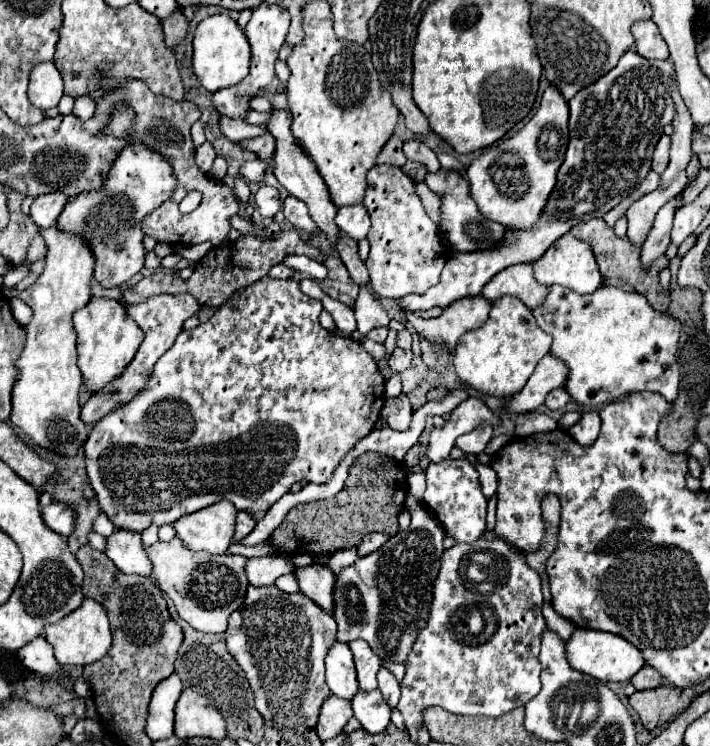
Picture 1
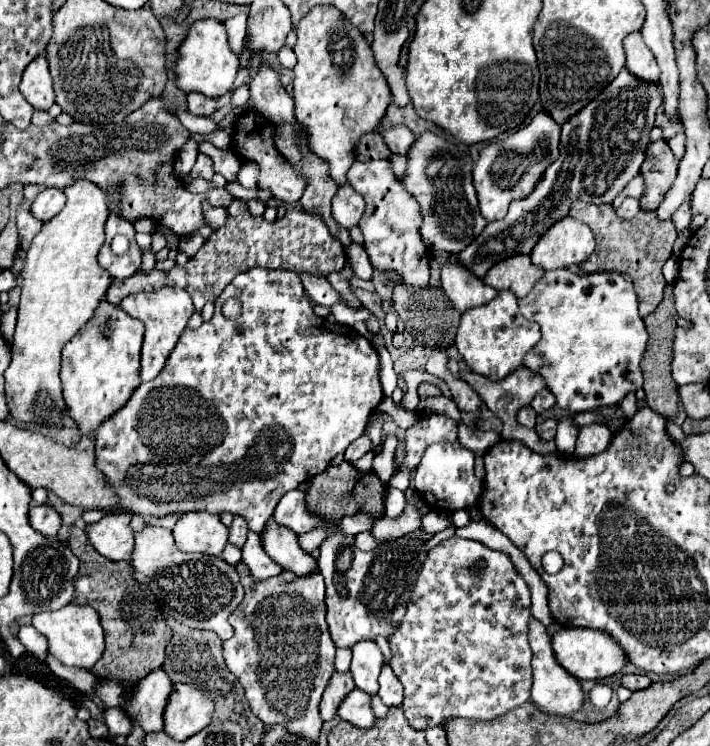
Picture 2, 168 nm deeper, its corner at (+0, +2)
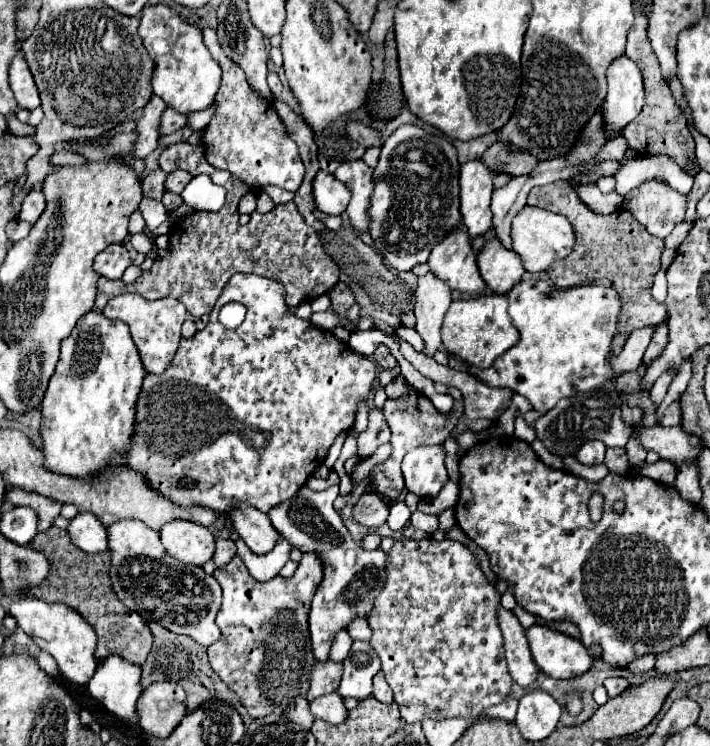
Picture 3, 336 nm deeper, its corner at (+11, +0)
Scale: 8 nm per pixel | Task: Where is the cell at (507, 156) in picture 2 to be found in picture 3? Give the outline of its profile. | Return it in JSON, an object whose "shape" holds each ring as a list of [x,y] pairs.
{"shape":[[[482,160],[466,162],[460,168],[460,212],[470,236],[482,236],[490,230],[490,196],[494,190],[492,176],[494,172],[488,170]]]}

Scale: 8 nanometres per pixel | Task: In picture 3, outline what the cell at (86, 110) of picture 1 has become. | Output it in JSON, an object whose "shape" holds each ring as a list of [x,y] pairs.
{"shape":[[[15,115],[8,120],[8,126],[10,126],[10,132],[16,134],[16,136],[30,136],[30,134],[34,134],[34,128],[28,126],[28,124],[18,122],[18,118]]]}

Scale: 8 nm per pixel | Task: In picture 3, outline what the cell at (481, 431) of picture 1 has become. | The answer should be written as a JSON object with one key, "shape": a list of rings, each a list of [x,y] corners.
{"shape":[[[432,272],[418,278],[418,286],[414,292],[416,294],[414,314],[416,314],[416,330],[426,342],[426,352],[424,352],[426,356],[434,356],[434,352],[442,348],[440,328],[442,328],[442,318],[452,302],[450,292],[452,290],[448,288],[448,284],[444,284]]]}

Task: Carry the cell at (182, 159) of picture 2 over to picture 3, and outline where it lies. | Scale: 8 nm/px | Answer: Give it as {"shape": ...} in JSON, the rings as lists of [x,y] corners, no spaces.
{"shape":[[[158,168],[156,172],[152,172],[144,182],[142,182],[142,190],[144,190],[144,196],[152,198],[152,200],[160,200],[162,194],[164,194],[164,180],[166,180],[166,174]]]}

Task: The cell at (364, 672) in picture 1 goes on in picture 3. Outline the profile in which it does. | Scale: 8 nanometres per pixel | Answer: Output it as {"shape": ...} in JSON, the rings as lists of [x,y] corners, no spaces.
{"shape":[[[354,642],[346,656],[342,682],[338,688],[340,696],[366,700],[372,696],[372,678],[380,670],[380,658],[372,652],[368,642]]]}

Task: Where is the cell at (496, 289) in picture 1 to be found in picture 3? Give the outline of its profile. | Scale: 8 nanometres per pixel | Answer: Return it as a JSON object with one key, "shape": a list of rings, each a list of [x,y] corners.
{"shape":[[[492,240],[492,244],[484,244],[484,248],[480,248],[478,268],[488,288],[498,294],[506,294],[526,272],[520,256],[506,250],[498,240]]]}

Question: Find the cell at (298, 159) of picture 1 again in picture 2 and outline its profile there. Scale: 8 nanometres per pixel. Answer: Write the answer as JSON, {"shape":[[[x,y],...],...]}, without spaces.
{"shape":[[[267,62],[259,66],[259,74],[253,78],[249,90],[251,90],[251,108],[263,118],[267,118],[271,124],[275,122],[287,122],[291,126],[299,124],[295,118],[293,98],[281,88],[277,72],[271,70]]]}

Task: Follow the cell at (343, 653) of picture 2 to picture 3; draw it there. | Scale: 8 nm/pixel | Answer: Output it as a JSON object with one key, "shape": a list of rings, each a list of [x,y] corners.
{"shape":[[[342,628],[342,630],[336,634],[336,638],[332,640],[330,660],[338,660],[338,662],[342,662],[342,660],[348,656],[350,646],[352,646],[352,638],[350,638],[348,630],[346,630],[346,628]]]}

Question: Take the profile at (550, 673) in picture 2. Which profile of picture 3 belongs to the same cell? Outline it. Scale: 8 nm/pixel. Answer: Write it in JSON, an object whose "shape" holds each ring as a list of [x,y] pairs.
{"shape":[[[502,606],[498,608],[498,624],[500,624],[502,636],[504,636],[504,656],[508,662],[510,676],[514,678],[516,684],[520,684],[524,688],[532,686],[538,676],[538,666],[534,664],[534,660],[530,656],[524,628],[520,626],[518,618]]]}

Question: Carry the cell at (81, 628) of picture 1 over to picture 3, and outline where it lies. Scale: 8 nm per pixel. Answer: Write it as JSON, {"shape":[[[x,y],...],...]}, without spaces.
{"shape":[[[24,596],[24,598],[12,600],[10,614],[16,618],[18,626],[30,638],[34,638],[34,644],[38,644],[42,650],[54,656],[64,678],[68,678],[72,684],[78,684],[78,686],[88,684],[98,664],[94,658],[96,632],[74,608],[68,608],[66,604],[48,604],[48,602]]]}

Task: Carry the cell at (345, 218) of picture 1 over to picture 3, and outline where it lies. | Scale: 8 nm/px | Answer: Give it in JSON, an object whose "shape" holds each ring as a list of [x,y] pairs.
{"shape":[[[318,172],[312,182],[312,196],[316,200],[318,210],[326,214],[342,214],[350,202],[350,190],[346,184],[336,180],[334,174]]]}

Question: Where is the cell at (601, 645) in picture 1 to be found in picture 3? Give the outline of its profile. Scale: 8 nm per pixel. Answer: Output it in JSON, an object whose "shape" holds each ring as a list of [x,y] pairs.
{"shape":[[[530,626],[526,638],[536,666],[552,678],[580,676],[594,662],[580,640],[564,636],[548,626]]]}

